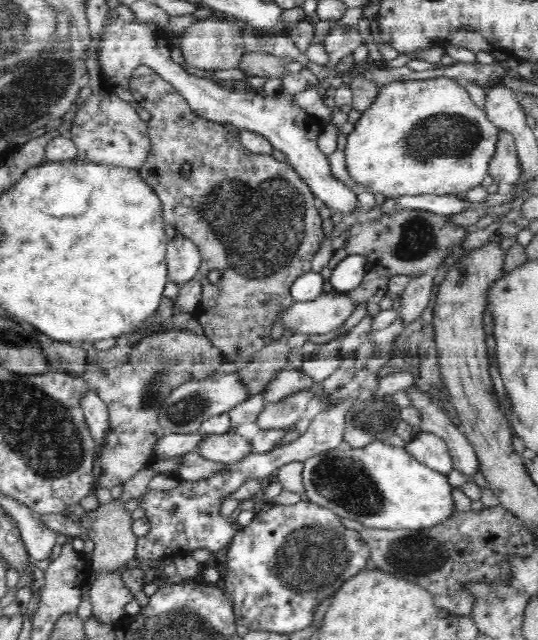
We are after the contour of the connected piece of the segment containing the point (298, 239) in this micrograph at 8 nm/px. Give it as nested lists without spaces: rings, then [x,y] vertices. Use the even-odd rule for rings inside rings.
[[[142,65],[136,67],[130,81],[129,90],[131,91],[133,98],[142,106],[142,108],[150,113],[150,120],[147,122],[147,127],[150,142],[152,144],[147,152],[145,161],[136,170],[139,172],[139,175],[143,180],[145,180],[145,183],[149,184],[149,187],[153,188],[153,191],[159,196],[165,223],[172,225],[179,235],[185,236],[185,238],[193,241],[198,247],[202,257],[201,267],[198,271],[199,276],[197,276],[197,278],[201,280],[200,284],[202,285],[201,304],[192,314],[199,321],[204,334],[208,337],[208,340],[212,342],[213,347],[220,349],[220,352],[223,355],[223,360],[235,363],[238,368],[243,367],[254,358],[260,349],[263,349],[267,343],[270,343],[271,329],[273,329],[273,323],[275,322],[276,317],[293,303],[293,298],[290,294],[293,282],[304,273],[311,271],[311,261],[313,256],[319,251],[321,243],[325,241],[323,228],[321,228],[323,220],[321,219],[318,210],[313,206],[315,195],[287,161],[278,161],[273,158],[271,154],[253,153],[244,145],[241,145],[238,138],[234,137],[223,124],[215,124],[212,121],[199,118],[199,116],[191,110],[187,101],[179,94],[179,92],[177,92],[168,81],[165,81],[149,66]],[[213,269],[218,269],[222,272],[222,276],[216,284],[211,284],[205,278],[209,271]]]

